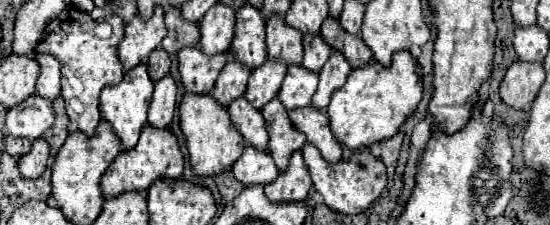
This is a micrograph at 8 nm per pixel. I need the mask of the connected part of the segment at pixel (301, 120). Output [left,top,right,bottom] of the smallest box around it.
[289,106,343,162]

